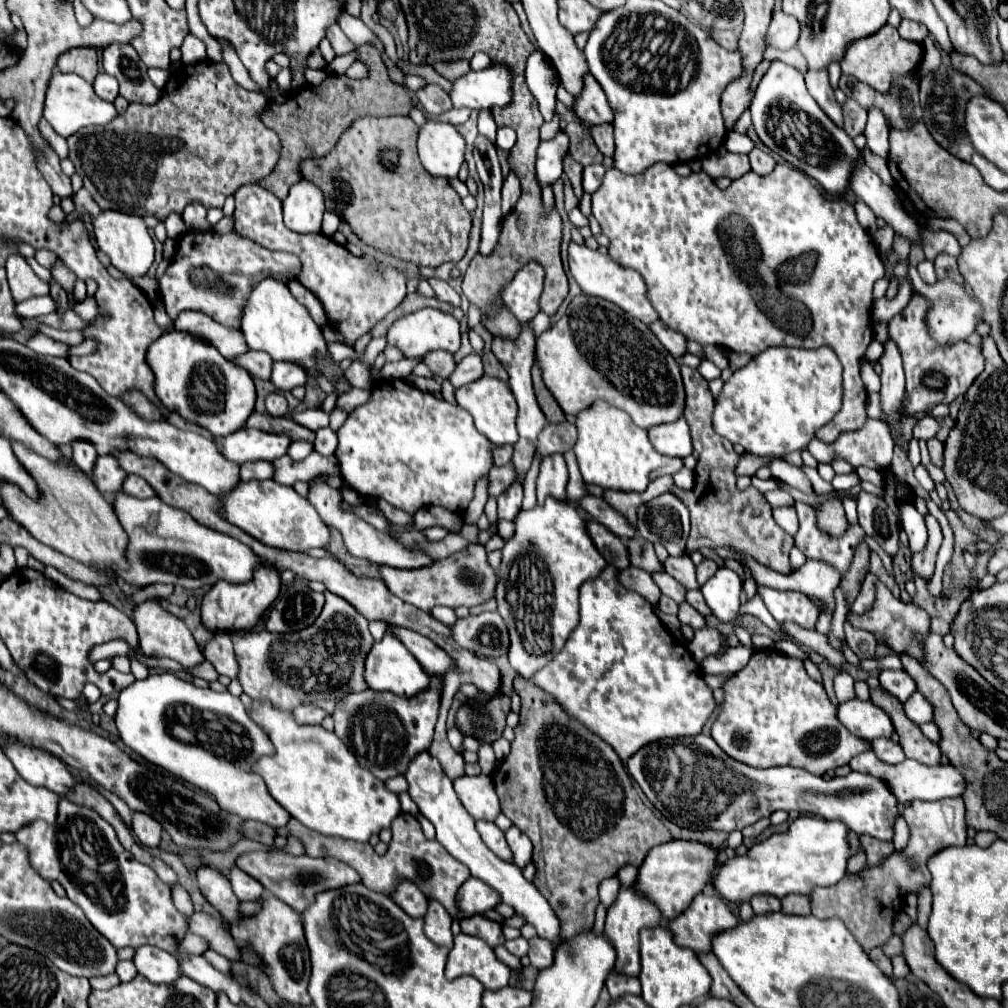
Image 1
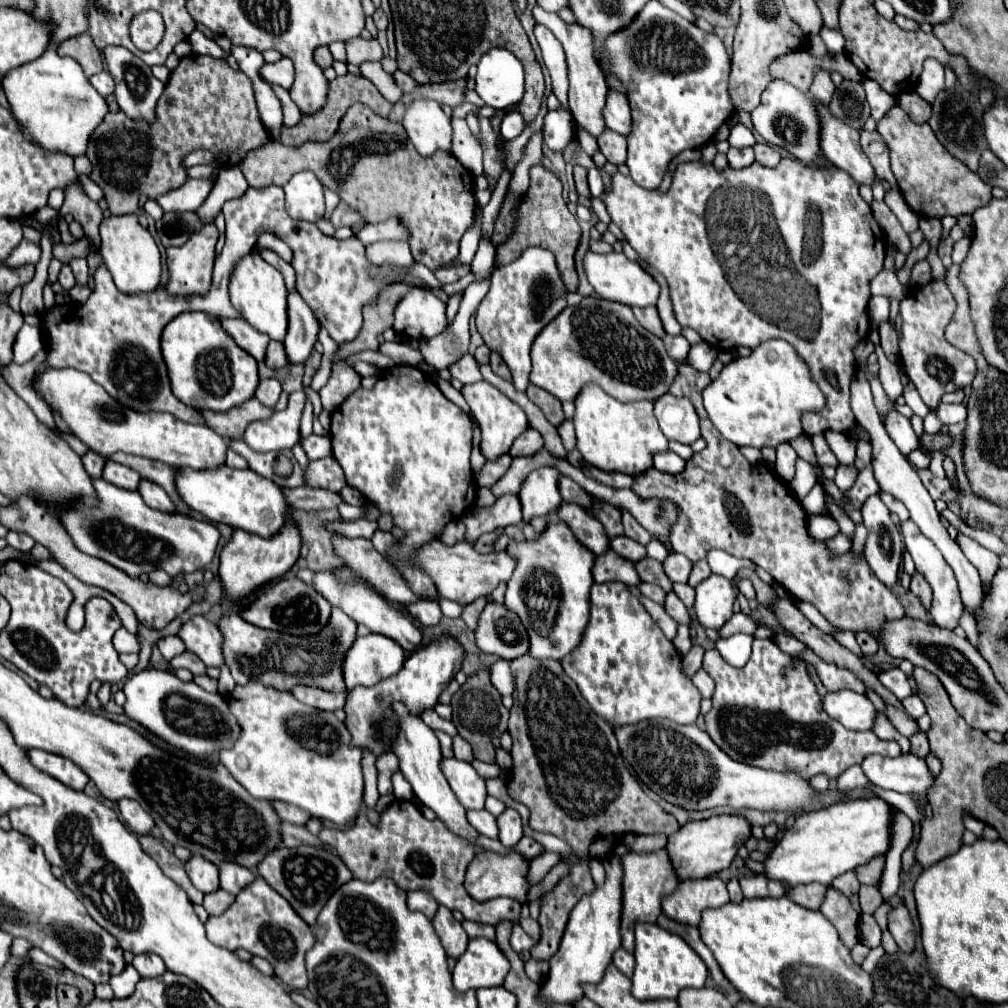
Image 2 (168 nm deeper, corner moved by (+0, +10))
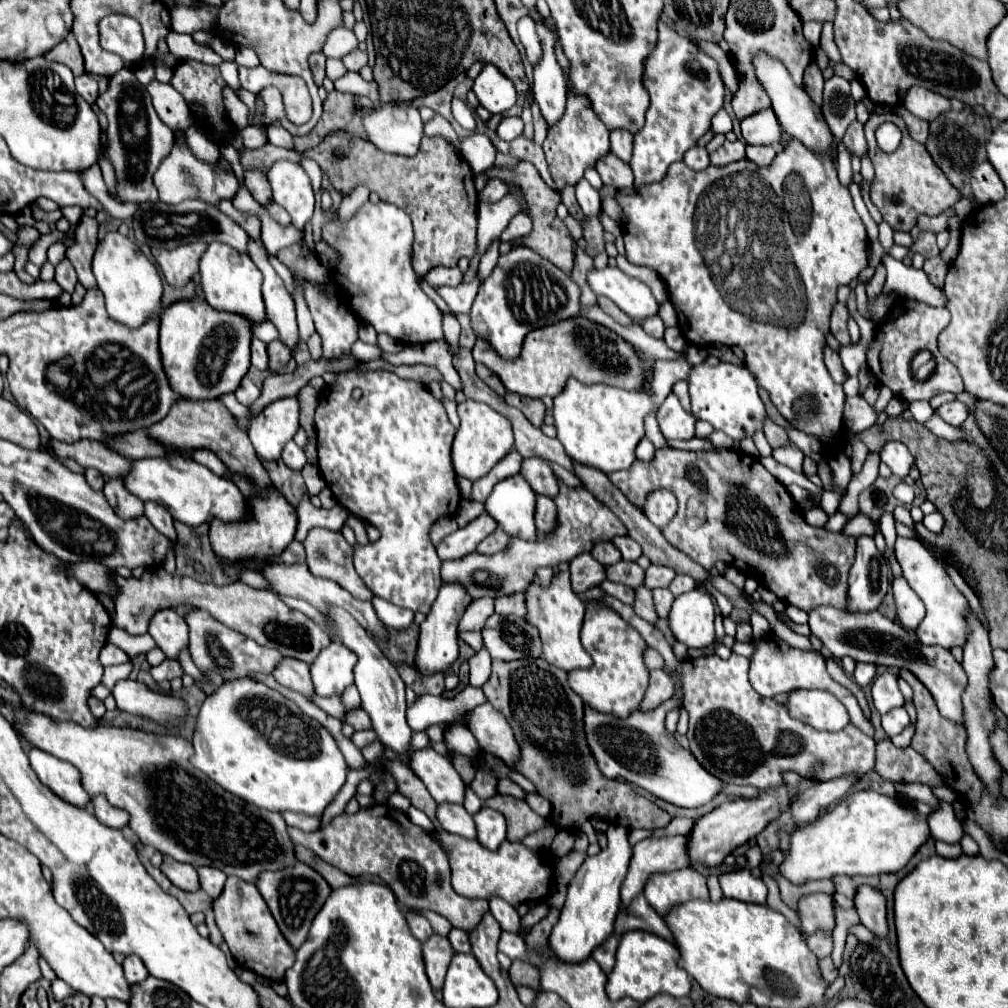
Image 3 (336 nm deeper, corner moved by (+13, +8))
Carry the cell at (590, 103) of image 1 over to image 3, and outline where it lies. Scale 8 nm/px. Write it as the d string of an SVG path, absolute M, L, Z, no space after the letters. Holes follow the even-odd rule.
M624 129L610 131L610 147L614 155L618 155L622 161L628 161L632 155L632 133Z

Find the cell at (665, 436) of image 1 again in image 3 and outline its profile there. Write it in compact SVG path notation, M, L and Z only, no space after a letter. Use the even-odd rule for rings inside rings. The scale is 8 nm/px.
M674 393L666 397L656 413L660 431L666 439L692 439L694 437L694 423L696 419L686 413Z

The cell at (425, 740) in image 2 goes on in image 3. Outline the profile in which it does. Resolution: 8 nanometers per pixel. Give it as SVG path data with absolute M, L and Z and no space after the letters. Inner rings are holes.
M330 609L328 617L334 619L336 631L342 639L342 643L352 649L358 655L358 663L354 667L356 687L362 697L362 709L368 713L372 721L372 729L378 735L378 741L398 755L402 763L410 763L410 739L412 739L412 727L406 721L406 699L404 699L404 681L400 679L396 667L386 659L386 655L380 651L380 647L374 643L374 639L358 625L358 621L344 609Z

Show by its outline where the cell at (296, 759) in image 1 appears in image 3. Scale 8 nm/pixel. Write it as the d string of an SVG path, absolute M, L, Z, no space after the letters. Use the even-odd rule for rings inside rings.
M252 679L222 683L206 697L196 723L194 751L192 763L212 781L232 795L240 795L240 799L268 811L294 811L320 817L346 783L348 767L332 733L302 713L292 699Z

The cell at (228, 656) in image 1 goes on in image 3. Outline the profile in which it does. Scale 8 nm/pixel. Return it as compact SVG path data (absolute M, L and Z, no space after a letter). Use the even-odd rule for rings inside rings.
M174 609L158 611L150 621L148 633L168 659L178 659L178 655L188 649L188 623Z

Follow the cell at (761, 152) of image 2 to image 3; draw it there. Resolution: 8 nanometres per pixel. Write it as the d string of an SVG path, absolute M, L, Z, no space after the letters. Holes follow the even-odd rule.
M746 145L746 159L758 163L760 167L768 167L772 163L776 155L776 149L774 147L752 147L752 145Z

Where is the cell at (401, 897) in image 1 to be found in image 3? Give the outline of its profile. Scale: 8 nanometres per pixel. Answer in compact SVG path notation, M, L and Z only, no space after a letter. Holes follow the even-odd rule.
M408 909L404 915L406 915L406 923L408 923L412 935L414 935L418 941L424 943L424 941L432 935L432 927L430 927L428 919L426 919L424 915L420 915L418 911L414 911L414 909Z

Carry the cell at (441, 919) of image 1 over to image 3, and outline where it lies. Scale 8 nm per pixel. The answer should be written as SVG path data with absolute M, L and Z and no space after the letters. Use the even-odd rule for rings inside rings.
M438 933L428 937L428 943L424 943L424 963L426 963L426 975L434 989L442 989L446 969L450 965L454 951L448 937L442 937Z

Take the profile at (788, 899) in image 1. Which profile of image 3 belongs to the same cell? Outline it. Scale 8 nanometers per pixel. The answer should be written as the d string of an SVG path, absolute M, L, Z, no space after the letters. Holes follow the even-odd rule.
M808 893L798 899L796 915L800 919L806 935L816 929L834 929L834 911L832 911L832 895L826 893Z

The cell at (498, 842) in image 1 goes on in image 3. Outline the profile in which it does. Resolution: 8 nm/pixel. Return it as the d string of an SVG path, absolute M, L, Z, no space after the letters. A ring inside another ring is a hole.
M442 803L438 805L438 821L448 833L456 833L466 839L476 839L476 825L472 815L462 805Z

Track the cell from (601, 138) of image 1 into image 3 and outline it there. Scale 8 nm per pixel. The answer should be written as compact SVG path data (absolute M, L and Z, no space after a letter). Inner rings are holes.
M614 153L604 155L604 159L600 159L600 163L596 163L596 171L600 173L600 177L606 185L612 185L616 189L632 187L634 175L630 171L630 165L624 163L622 159L616 159Z

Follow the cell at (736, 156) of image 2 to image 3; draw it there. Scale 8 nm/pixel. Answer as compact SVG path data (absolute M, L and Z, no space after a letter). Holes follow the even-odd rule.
M724 141L724 145L710 155L710 163L724 167L724 165L734 163L734 161L740 161L744 157L746 157L744 155L744 143L740 143L740 141L734 141L734 143Z

